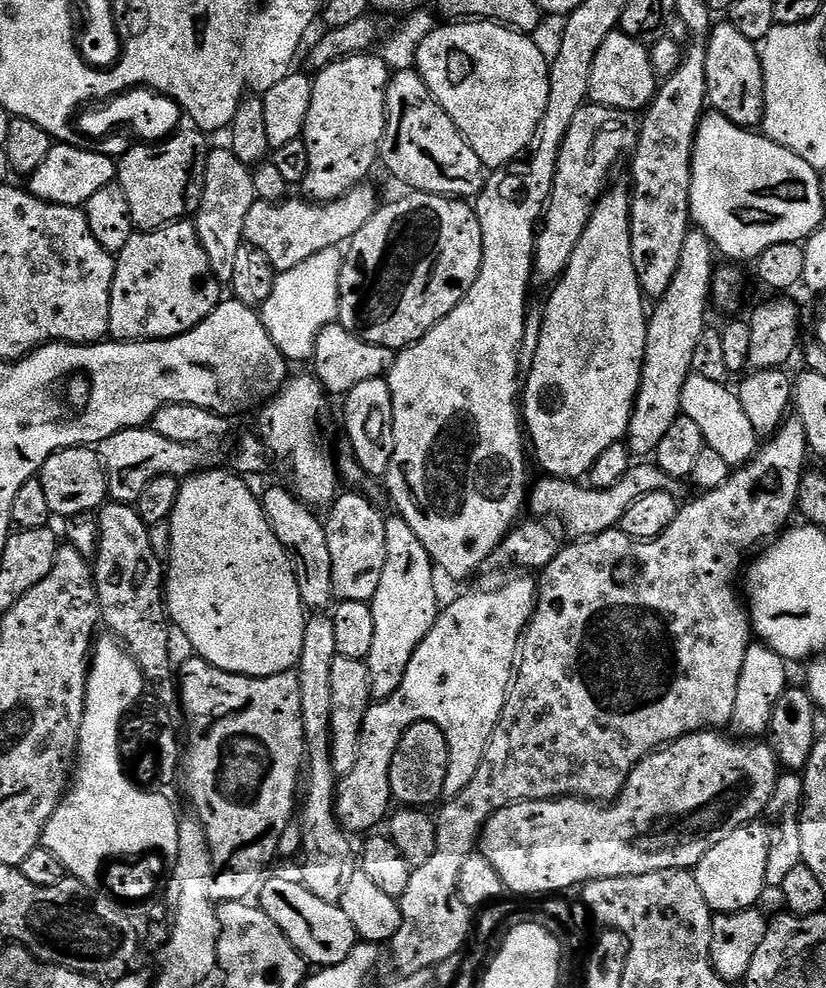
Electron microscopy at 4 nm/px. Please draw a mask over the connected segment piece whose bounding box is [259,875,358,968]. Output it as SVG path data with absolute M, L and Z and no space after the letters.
M271 876L263 881L259 903L274 918L274 922L278 922L278 926L303 954L309 965L329 968L342 962L356 949L356 927L354 922L350 922L350 918L346 918L339 903L323 900L299 879L296 881L287 880L284 876Z

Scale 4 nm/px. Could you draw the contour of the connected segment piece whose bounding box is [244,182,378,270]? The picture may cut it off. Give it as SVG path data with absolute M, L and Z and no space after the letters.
M365 182L352 188L337 200L327 202L313 202L311 199L292 200L261 200L250 210L246 218L244 236L249 245L267 253L269 259L277 269L293 268L306 258L314 258L324 248L338 248L347 245L370 222L376 212L378 201L371 183Z

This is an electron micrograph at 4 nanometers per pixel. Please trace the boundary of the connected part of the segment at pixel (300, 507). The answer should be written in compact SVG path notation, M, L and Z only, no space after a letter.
M291 487L288 488L268 488L262 492L264 513L268 515L268 521L272 523L276 536L291 549L302 569L302 591L307 603L324 604L328 600L328 592L330 596L333 591L332 575L334 574L328 530L325 521L321 517L319 520L312 513L315 511L305 504Z

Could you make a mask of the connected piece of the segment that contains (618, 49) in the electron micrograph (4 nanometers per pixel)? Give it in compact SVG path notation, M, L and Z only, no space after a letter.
M617 30L602 42L598 58L594 58L594 74L590 80L590 96L593 101L609 104L612 108L643 109L651 105L658 91L658 71L647 47L639 44L631 32Z

